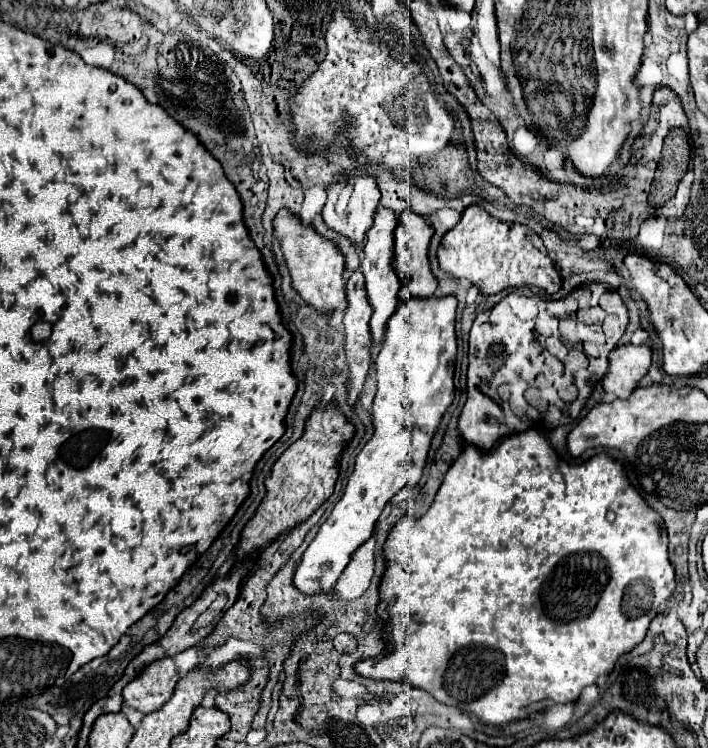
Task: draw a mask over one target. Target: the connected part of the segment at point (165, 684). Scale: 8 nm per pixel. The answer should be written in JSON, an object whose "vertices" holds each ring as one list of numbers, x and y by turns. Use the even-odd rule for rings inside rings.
{"vertices":[[159,659,123,687,123,703,143,715,159,711,173,697,177,681,175,663,171,659]]}

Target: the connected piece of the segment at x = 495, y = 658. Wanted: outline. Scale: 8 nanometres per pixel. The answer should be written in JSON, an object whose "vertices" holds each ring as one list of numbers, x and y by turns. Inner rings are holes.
{"vertices":[[535,429,511,435,487,453,475,445,465,445,461,455,449,467,429,511,421,519,413,521,413,525,409,517,403,517,391,531,385,543,385,557,389,559,389,565,381,581,381,597,385,601,387,597,393,597,389,615,395,647,385,653,385,657,357,663,355,671,369,679,409,681,409,685,431,693,437,701,459,707,467,713,475,713,481,721,493,725,525,719,531,713,547,709,555,703,569,703,577,699,583,687,593,685,599,675,609,675,617,659,643,641,651,619,657,615,657,607,675,593,675,569,667,553,667,531,663,519,629,483,623,463,599,453,581,465,569,465,557,455,549,439],[609,513,615,513,615,517,609,519]]}

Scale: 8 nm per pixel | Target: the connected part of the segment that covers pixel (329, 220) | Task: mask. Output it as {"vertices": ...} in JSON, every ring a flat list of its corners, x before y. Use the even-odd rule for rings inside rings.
{"vertices":[[365,175,342,178,335,181,333,185,327,185,327,203,323,207,323,219,329,229,347,235,355,245,361,245,367,229,371,227,373,213,379,205,379,199,381,199,381,191,377,187,375,177],[343,215,359,215,359,221,351,221]]}

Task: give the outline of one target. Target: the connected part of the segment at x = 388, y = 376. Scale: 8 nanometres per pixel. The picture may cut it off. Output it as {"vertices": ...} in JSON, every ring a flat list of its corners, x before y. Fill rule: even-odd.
{"vertices":[[445,295,445,297,411,297,409,301,400,303,398,309,391,315,387,323,385,343,375,359,377,365,377,395,373,401,373,425,375,435,371,441,363,447,363,451,357,455,355,471,347,483,345,495,331,511,325,525,319,529,313,543,303,553,303,561,297,567,295,573,295,585,307,593,315,595,321,591,329,591,347,563,351,561,351,555,361,547,373,533,375,521,381,515,383,507,391,501,391,497,401,491,407,483,419,483,421,471,427,461,431,439,447,411,447,407,455,399,455,383,453,383,453,371,455,371,455,357,457,357,457,337,455,337,455,311,457,311,457,297],[329,561,331,569,321,569,321,563]]}

